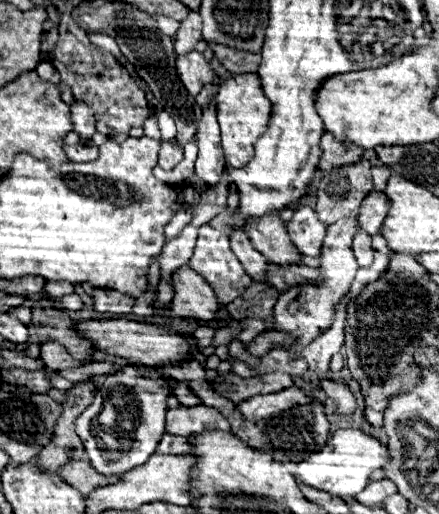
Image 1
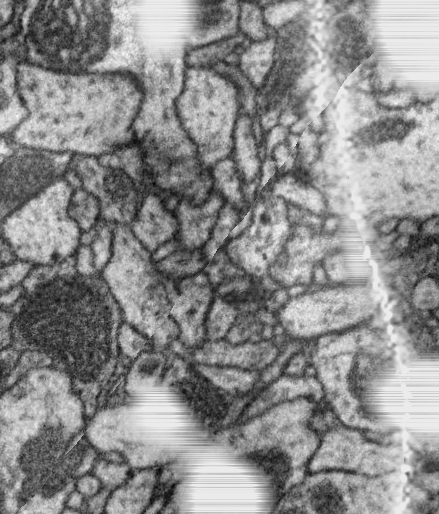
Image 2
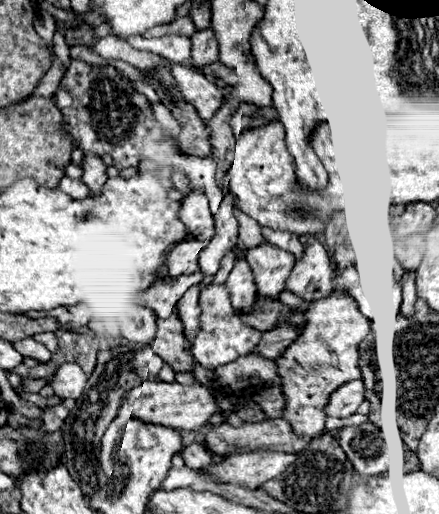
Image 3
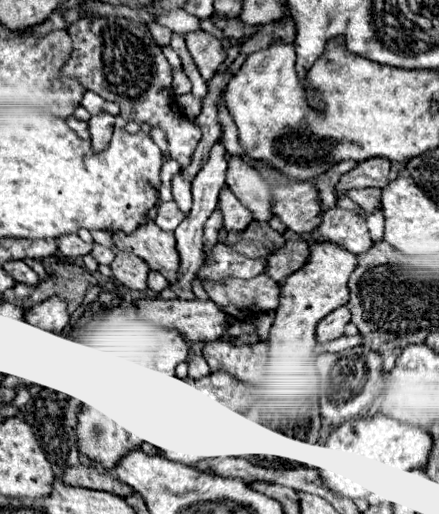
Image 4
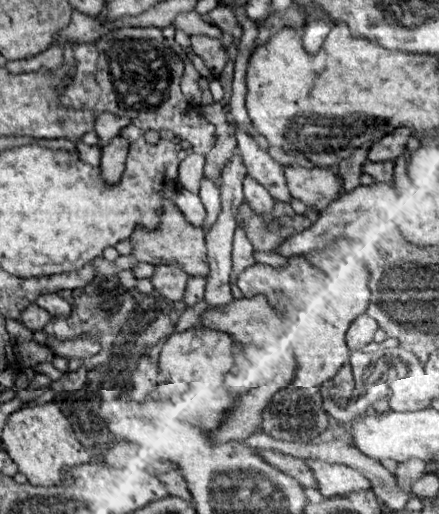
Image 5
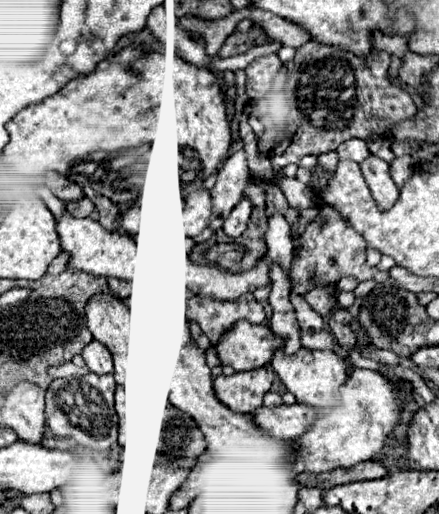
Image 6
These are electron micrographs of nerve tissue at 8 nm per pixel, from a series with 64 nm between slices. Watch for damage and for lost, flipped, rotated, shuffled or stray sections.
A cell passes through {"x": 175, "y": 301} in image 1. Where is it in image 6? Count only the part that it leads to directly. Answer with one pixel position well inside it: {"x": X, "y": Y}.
{"x": 330, "y": 251}

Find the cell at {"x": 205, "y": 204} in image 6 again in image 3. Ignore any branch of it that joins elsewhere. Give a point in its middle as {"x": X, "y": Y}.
{"x": 310, "y": 274}

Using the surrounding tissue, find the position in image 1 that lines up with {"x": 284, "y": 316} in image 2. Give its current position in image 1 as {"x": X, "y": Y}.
{"x": 198, "y": 345}

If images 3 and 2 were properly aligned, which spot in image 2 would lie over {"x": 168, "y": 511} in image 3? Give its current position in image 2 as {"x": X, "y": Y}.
{"x": 320, "y": 417}

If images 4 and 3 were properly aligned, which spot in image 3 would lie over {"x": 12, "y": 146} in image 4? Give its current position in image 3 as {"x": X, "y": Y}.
{"x": 1, "y": 221}

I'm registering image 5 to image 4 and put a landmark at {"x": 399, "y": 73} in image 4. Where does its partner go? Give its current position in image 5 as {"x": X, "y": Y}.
{"x": 406, "y": 53}

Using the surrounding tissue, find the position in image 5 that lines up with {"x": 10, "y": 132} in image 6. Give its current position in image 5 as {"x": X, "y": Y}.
{"x": 436, "y": 83}

